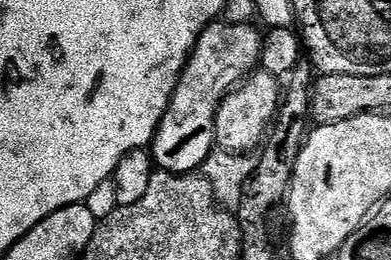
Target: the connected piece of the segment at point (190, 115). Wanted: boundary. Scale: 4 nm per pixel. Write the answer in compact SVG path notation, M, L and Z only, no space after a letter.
M215 20L207 26L206 31L198 37L194 50L190 53L190 59L186 67L182 69L180 80L176 84L176 92L164 112L158 131L154 133L152 151L158 170L168 170L172 174L189 174L197 171L204 163L210 151L215 149L214 125L216 124L216 112L220 104L226 99L227 94L242 81L250 77L259 69L262 61L263 31L254 24L232 24L225 20Z

